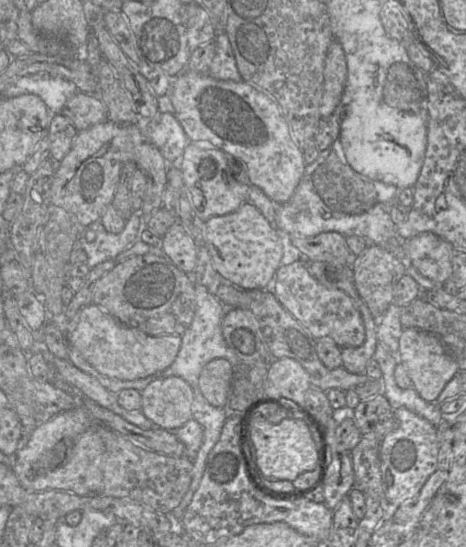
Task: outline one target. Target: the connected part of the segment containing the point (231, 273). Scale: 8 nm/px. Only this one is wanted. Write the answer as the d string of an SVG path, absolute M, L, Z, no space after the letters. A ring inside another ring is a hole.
M244 202L236 211L213 216L204 221L204 246L209 252L215 271L227 281L244 290L271 290L277 269L283 263L284 248L276 228L251 203Z

